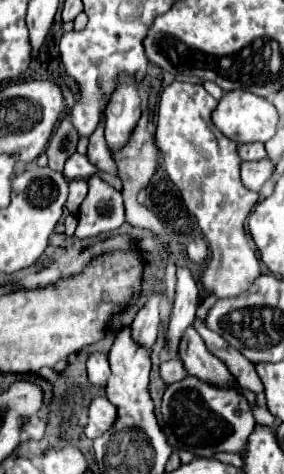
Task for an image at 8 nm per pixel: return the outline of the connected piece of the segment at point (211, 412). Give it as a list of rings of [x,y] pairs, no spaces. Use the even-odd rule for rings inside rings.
[[[190,376],[182,382],[170,384],[162,398],[162,418],[164,434],[172,448],[192,450],[198,456],[214,456],[218,452],[238,452],[244,454],[248,446],[248,436],[256,428],[252,410],[244,396],[236,390],[224,390],[200,382]]]

